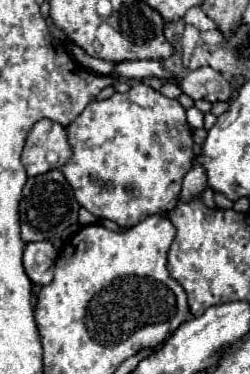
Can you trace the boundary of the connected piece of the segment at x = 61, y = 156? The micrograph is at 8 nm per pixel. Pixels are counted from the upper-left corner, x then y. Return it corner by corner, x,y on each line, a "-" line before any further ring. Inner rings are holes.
39,120
29,132
21,156
27,176
39,176
61,168
69,158
71,148
67,142
67,130
57,122
-
51,154
55,154
55,160

